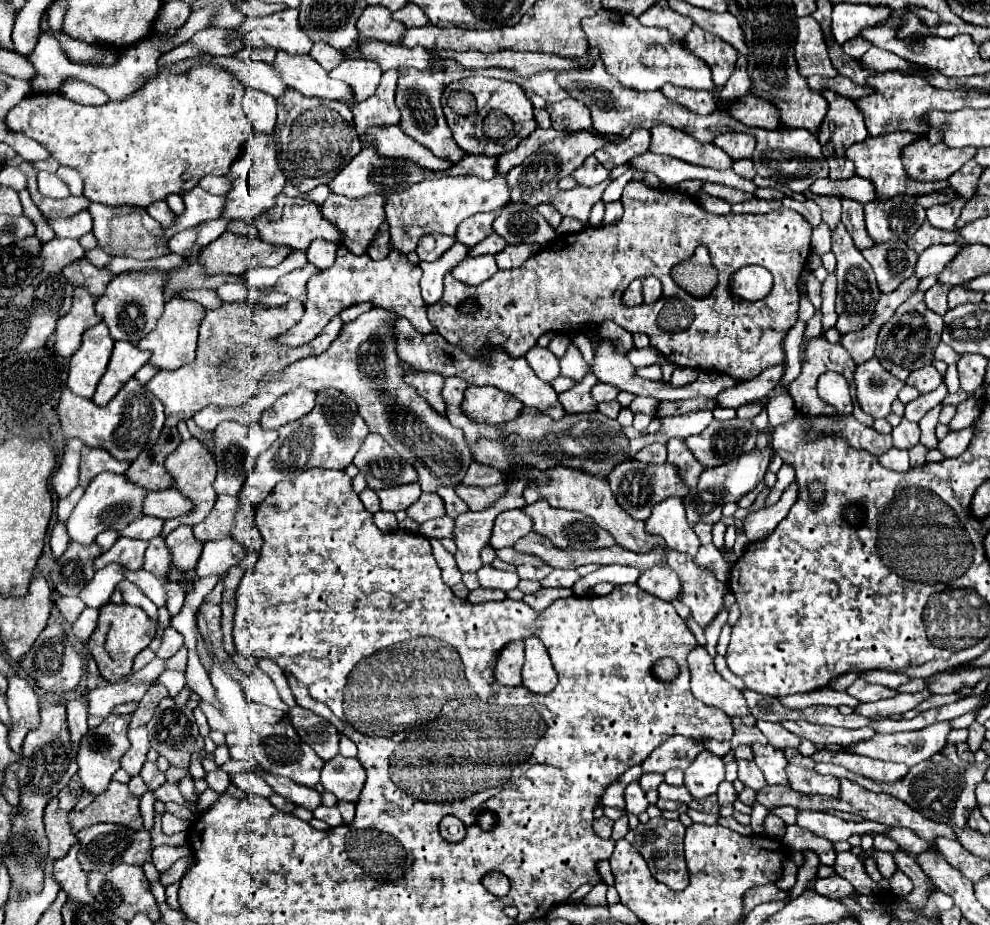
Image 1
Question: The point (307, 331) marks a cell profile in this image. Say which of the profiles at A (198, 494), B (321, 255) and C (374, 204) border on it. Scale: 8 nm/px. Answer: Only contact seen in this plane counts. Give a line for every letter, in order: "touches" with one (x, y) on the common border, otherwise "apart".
A: apart
B: touches (334, 260)
C: touches (352, 251)

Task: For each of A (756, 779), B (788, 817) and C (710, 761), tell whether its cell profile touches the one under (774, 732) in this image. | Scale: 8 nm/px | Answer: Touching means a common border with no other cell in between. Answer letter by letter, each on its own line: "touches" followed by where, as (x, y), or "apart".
A: apart
B: apart
C: apart

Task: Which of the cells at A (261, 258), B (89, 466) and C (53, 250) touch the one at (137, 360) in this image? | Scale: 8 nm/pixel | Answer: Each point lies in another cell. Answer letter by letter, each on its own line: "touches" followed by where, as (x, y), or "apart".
A: apart
B: apart
C: apart

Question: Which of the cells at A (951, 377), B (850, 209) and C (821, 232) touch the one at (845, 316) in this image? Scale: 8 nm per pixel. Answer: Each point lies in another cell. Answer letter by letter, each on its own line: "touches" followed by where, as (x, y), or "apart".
A: apart
B: touches (850, 237)
C: touches (831, 240)

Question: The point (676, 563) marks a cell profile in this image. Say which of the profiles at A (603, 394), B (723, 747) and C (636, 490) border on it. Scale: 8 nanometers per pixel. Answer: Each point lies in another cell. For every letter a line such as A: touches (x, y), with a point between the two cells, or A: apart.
A: apart
B: apart
C: apart

